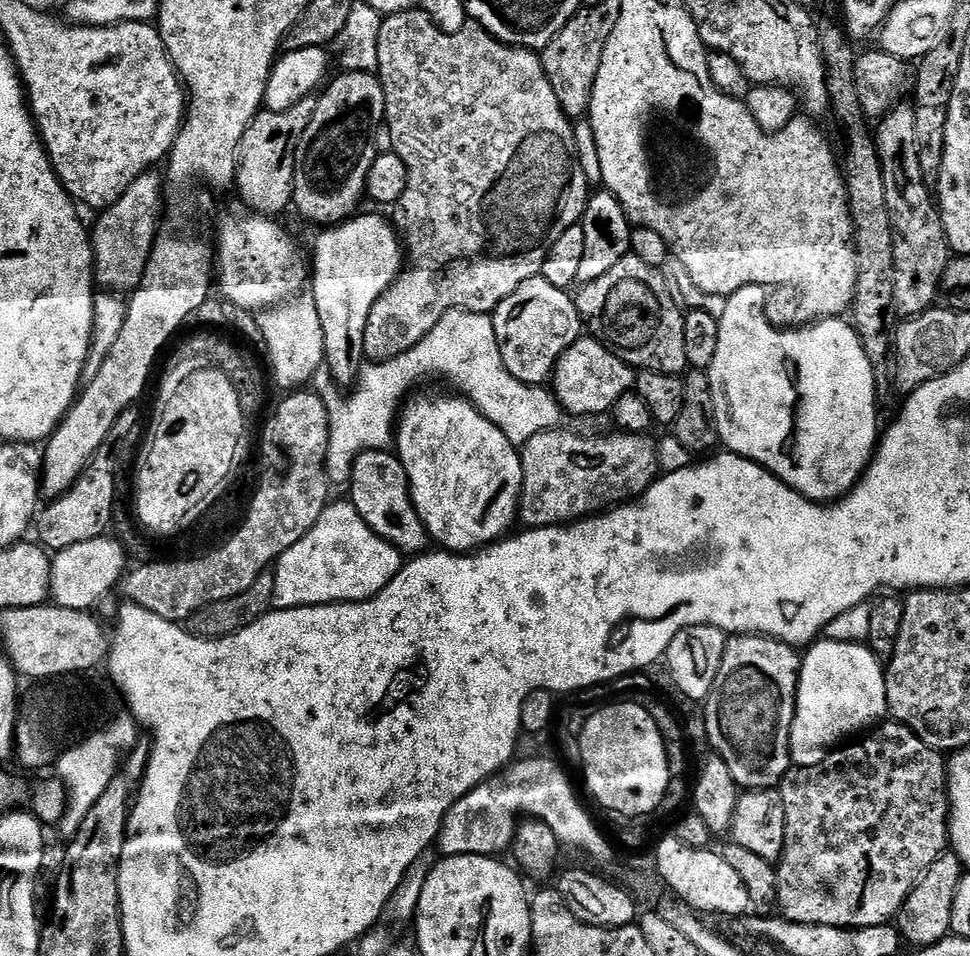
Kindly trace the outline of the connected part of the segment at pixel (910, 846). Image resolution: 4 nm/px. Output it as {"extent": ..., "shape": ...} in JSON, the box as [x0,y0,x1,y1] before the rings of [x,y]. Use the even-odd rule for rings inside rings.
{"extent":[775,722,950,928],"shape":[[[884,722],[868,735],[860,738],[865,738],[865,740],[857,739],[855,742],[848,742],[837,747],[829,752],[826,759],[814,766],[806,766],[805,768],[793,766],[789,768],[784,779],[778,785],[782,806],[786,812],[786,842],[780,859],[775,865],[777,876],[776,904],[778,905],[778,912],[780,910],[779,915],[783,919],[790,922],[838,926],[839,928],[877,928],[879,924],[888,924],[900,913],[900,908],[906,902],[906,898],[924,879],[924,873],[928,871],[929,866],[949,847],[948,817],[950,805],[948,803],[948,769],[945,757],[930,746],[926,746],[926,742],[919,740],[904,724]]]}

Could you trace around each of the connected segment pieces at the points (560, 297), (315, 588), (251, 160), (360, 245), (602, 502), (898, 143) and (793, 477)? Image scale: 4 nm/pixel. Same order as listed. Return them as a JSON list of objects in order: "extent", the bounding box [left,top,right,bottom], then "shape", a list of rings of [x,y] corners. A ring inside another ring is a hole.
[{"extent":[491,275,582,386],"shape":[[[543,275],[522,282],[509,297],[491,313],[498,350],[506,370],[518,382],[544,386],[551,381],[556,364],[575,340],[582,335],[580,315],[575,299],[565,289],[550,286]]]},{"extent":[272,499,402,608],"shape":[[[347,499],[329,503],[324,512],[314,522],[314,526],[290,550],[281,554],[274,565],[274,594],[272,603],[281,608],[313,608],[319,604],[359,604],[377,596],[385,586],[399,574],[402,554],[390,542],[386,542],[358,514],[356,507]]]},{"extent":[234,96,317,218],"shape":[[[307,96],[298,106],[290,106],[290,110],[281,112],[260,111],[248,124],[246,134],[242,134],[242,142],[236,151],[236,183],[234,192],[240,195],[240,200],[245,204],[249,213],[269,218],[280,218],[287,208],[293,207],[292,187],[296,173],[296,148],[300,145],[302,134],[310,122],[316,109],[317,97]]]},{"extent":[310,214,402,390],"shape":[[[357,214],[342,224],[329,227],[316,240],[316,253],[310,256],[310,295],[318,306],[318,322],[322,322],[322,338],[326,342],[324,363],[337,389],[348,390],[360,379],[365,367],[364,339],[366,318],[374,310],[374,302],[394,283],[402,271],[402,241],[393,225],[380,216]]]},{"extent":[518,430,658,528],"shape":[[[549,430],[534,434],[529,441],[522,445],[520,452],[520,465],[522,466],[522,488],[520,490],[520,503],[518,516],[521,521],[525,520],[528,528],[555,528],[565,524],[571,524],[577,520],[585,519],[593,514],[599,514],[613,506],[619,506],[637,496],[641,496],[652,481],[658,476],[657,441],[651,435],[632,436],[629,432],[613,431],[613,436],[579,436],[576,432],[564,432],[565,430]]]},{"extent":[874,102,950,318],"shape":[[[901,102],[896,105],[895,108],[891,108],[890,111],[875,125],[874,137],[877,146],[877,154],[880,155],[882,180],[885,182],[886,190],[886,207],[889,210],[890,221],[893,227],[894,234],[894,269],[897,274],[894,277],[894,298],[896,299],[896,311],[901,317],[907,318],[910,316],[917,316],[920,312],[926,312],[929,308],[933,307],[937,303],[936,295],[941,295],[942,285],[944,283],[944,271],[948,265],[950,259],[950,249],[948,247],[948,239],[946,238],[946,230],[944,229],[944,223],[940,217],[940,209],[937,201],[934,199],[934,192],[930,189],[929,181],[924,179],[924,172],[920,169],[920,159],[918,158],[918,126],[914,126],[914,118],[916,117],[915,107],[911,103]]]},{"extent":[706,284,878,502],"shape":[[[751,284],[746,286],[742,290],[738,290],[735,294],[728,297],[726,302],[726,314],[722,314],[718,317],[720,321],[720,329],[718,330],[718,350],[714,354],[714,362],[706,369],[708,377],[710,378],[710,386],[712,387],[712,397],[714,398],[714,414],[716,415],[716,432],[720,435],[720,444],[729,452],[736,453],[737,456],[741,456],[744,460],[753,460],[755,464],[762,465],[766,471],[770,474],[774,474],[779,480],[786,486],[790,486],[798,494],[802,494],[806,499],[813,502],[835,502],[840,499],[841,496],[847,496],[851,492],[852,487],[860,481],[860,477],[863,476],[868,464],[872,460],[872,454],[876,451],[878,443],[878,428],[876,432],[876,372],[877,369],[872,363],[872,359],[866,354],[866,350],[862,346],[862,342],[858,338],[856,329],[852,327],[851,323],[844,318],[820,318],[815,322],[805,323],[803,326],[792,326],[785,330],[783,327],[777,326],[764,313],[764,292],[765,289],[758,284]]]}]

